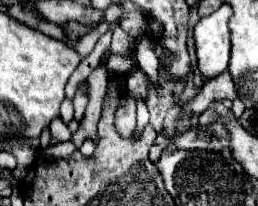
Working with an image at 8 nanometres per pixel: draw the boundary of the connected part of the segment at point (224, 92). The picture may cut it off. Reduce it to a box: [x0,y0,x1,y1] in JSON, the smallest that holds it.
[183,70,237,114]

